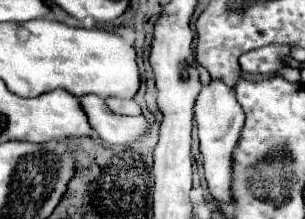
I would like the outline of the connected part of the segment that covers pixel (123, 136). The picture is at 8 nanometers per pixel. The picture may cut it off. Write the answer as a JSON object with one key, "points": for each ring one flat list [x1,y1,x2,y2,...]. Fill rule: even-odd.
{"points":[[90,95,80,97,84,111,88,113,88,121,92,129,98,133,98,137,110,145,122,145,128,147,134,141,140,141,150,131,150,125,144,115,140,117,128,117,128,115,116,115,108,109,104,99]]}

